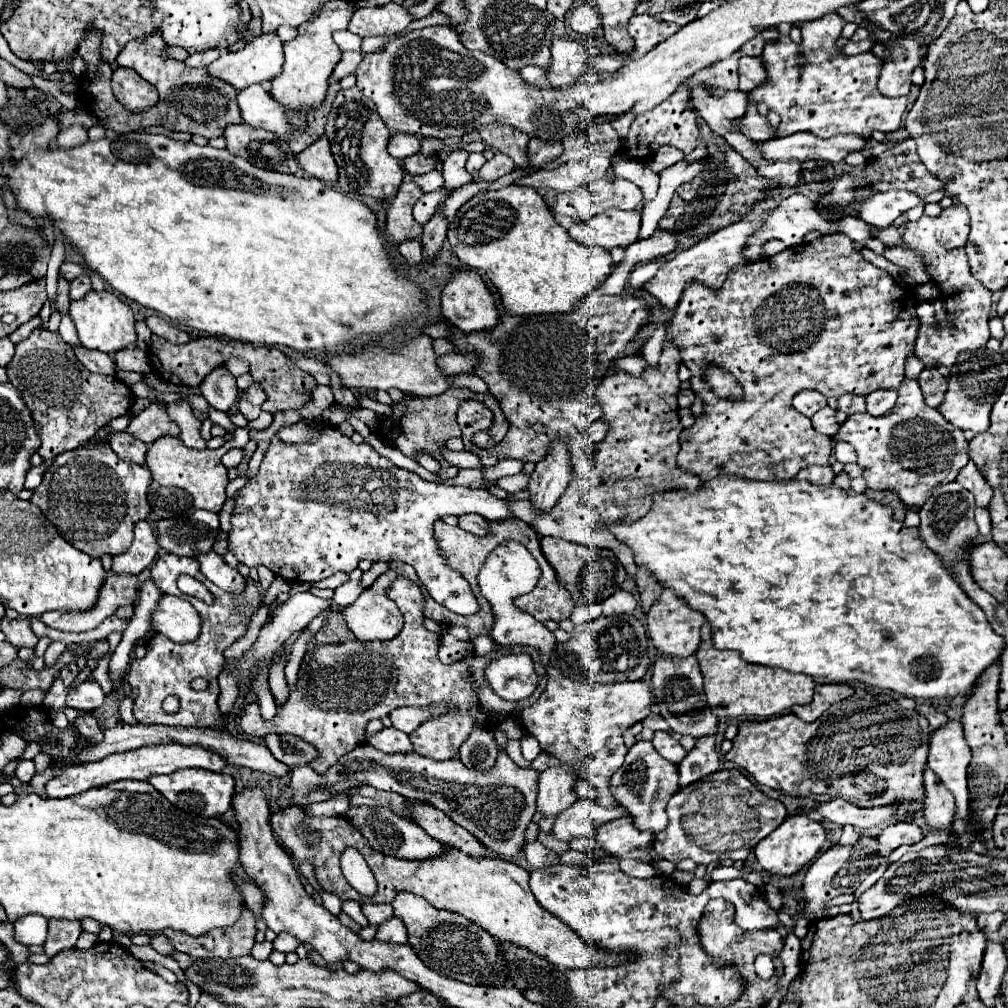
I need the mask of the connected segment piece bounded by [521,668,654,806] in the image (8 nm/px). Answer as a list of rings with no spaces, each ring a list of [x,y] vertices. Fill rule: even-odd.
[[[547,668],[545,692],[535,704],[521,710],[521,726],[539,740],[543,752],[573,766],[579,778],[587,778],[595,790],[593,800],[597,804],[615,806],[617,802],[609,792],[609,780],[627,754],[623,732],[651,714],[653,699],[651,688],[643,680],[619,684],[577,682],[577,688],[565,696],[565,688],[557,688],[557,670]]]

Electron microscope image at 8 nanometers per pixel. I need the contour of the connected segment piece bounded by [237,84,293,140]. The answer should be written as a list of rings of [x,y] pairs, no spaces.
[[[253,84],[239,92],[237,96],[243,122],[253,128],[263,128],[279,138],[287,140],[291,136],[291,124],[287,120],[287,112],[275,100],[269,100],[269,94],[263,90],[261,84]]]

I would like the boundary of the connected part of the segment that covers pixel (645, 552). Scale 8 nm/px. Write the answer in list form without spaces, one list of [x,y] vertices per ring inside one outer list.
[[[717,476],[709,482],[703,482],[695,492],[661,490],[653,496],[653,506],[641,520],[633,524],[611,524],[609,530],[619,542],[627,544],[633,550],[637,566],[645,566],[647,572],[663,588],[671,588],[677,598],[681,598],[689,608],[701,612],[709,620],[715,648],[737,650],[743,660],[751,664],[801,672],[821,682],[849,684],[853,680],[859,680],[875,688],[893,690],[907,698],[927,700],[957,694],[965,696],[975,684],[977,676],[987,666],[999,662],[1003,652],[1001,636],[993,632],[983,610],[961,590],[961,586],[949,576],[949,572],[945,572],[941,558],[925,546],[923,538],[919,538],[919,528],[905,528],[903,522],[897,522],[893,518],[893,508],[877,504],[865,494],[855,494],[851,488],[841,490],[835,484],[817,486],[809,480],[795,478],[785,482],[757,482],[743,476]]]

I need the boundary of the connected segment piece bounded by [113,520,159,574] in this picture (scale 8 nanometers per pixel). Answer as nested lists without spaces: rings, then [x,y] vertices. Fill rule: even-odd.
[[[147,520],[135,524],[135,540],[127,552],[121,556],[113,556],[113,572],[115,574],[139,574],[147,566],[153,564],[159,552],[157,538]]]

